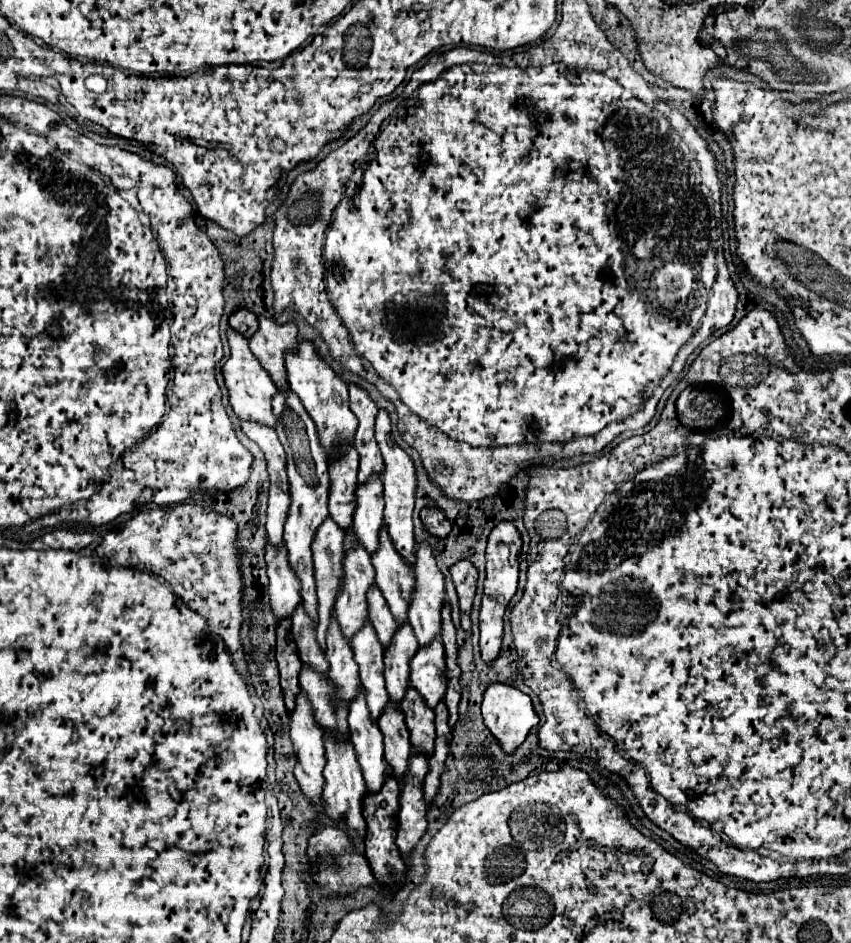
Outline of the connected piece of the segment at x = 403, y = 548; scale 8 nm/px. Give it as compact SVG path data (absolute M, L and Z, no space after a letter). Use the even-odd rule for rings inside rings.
M384 409L378 411L376 417L376 443L380 447L380 453L384 457L384 475L382 475L382 485L384 485L384 521L390 539L394 539L394 547L398 547L398 553L408 559L406 563L414 565L414 551L416 551L416 541L412 533L412 511L414 511L414 495L416 495L416 469L412 459L402 451L390 437L390 417Z

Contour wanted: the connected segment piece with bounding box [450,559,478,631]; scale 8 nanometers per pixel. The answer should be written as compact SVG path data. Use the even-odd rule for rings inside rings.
M462 559L462 561L454 563L454 567L450 567L450 573L452 573L452 581L456 585L458 599L460 599L462 629L470 631L470 611L472 611L472 601L474 601L474 593L476 593L478 571L468 559Z

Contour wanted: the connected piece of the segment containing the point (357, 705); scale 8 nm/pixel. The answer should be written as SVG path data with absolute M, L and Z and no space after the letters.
M360 693L352 701L348 723L350 723L350 741L354 743L354 751L362 767L366 789L378 791L378 787L382 787L382 775L386 775L386 761L384 761L382 733L378 725L374 725L370 719L364 693Z

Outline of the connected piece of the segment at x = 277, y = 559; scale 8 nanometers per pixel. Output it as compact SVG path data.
M268 543L266 551L266 565L268 565L268 595L270 595L270 607L274 611L274 619L286 619L292 617L294 607L298 607L300 599L300 583L292 567L286 559L284 547L272 547Z

